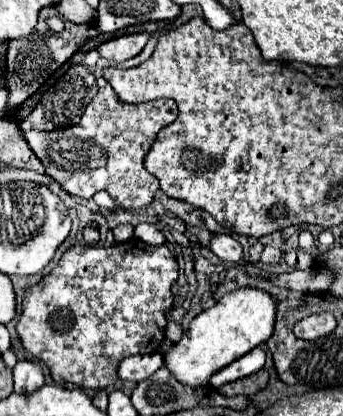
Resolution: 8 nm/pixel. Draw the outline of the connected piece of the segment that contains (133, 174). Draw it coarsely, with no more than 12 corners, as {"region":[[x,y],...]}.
{"region":[[99,77],[75,127],[25,131],[67,193],[153,201],[143,159],[173,99],[119,103]]}

